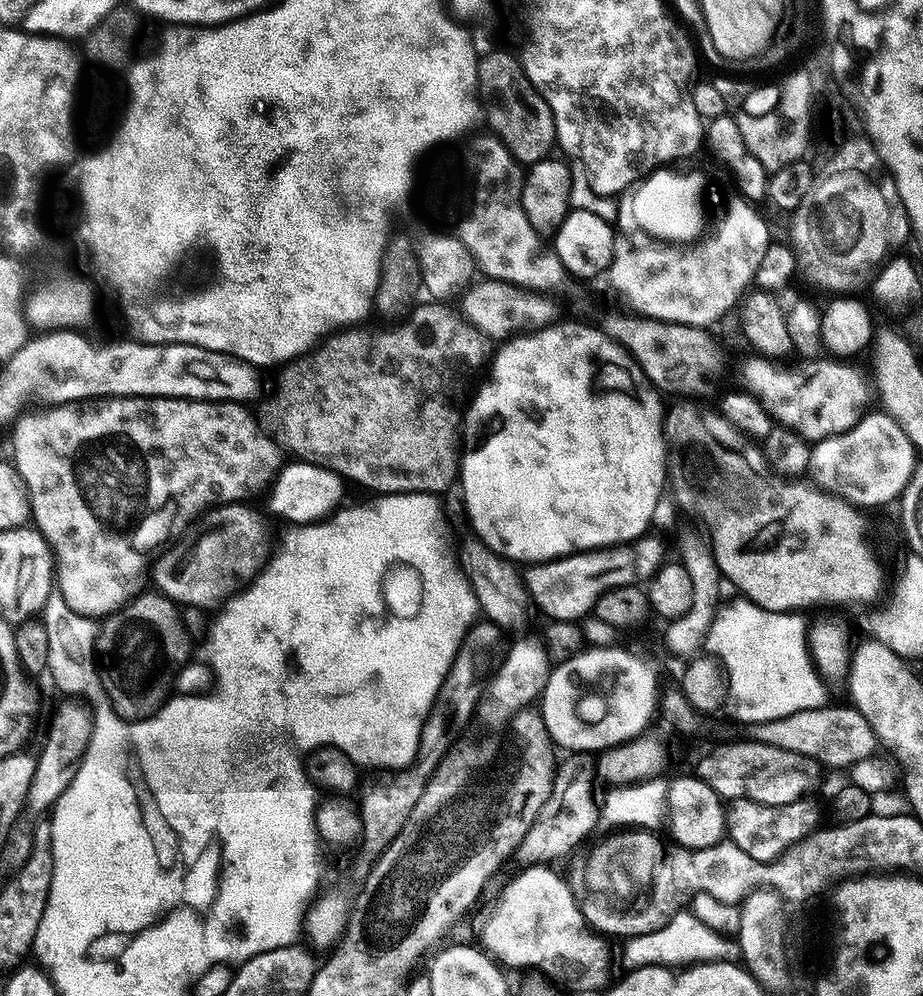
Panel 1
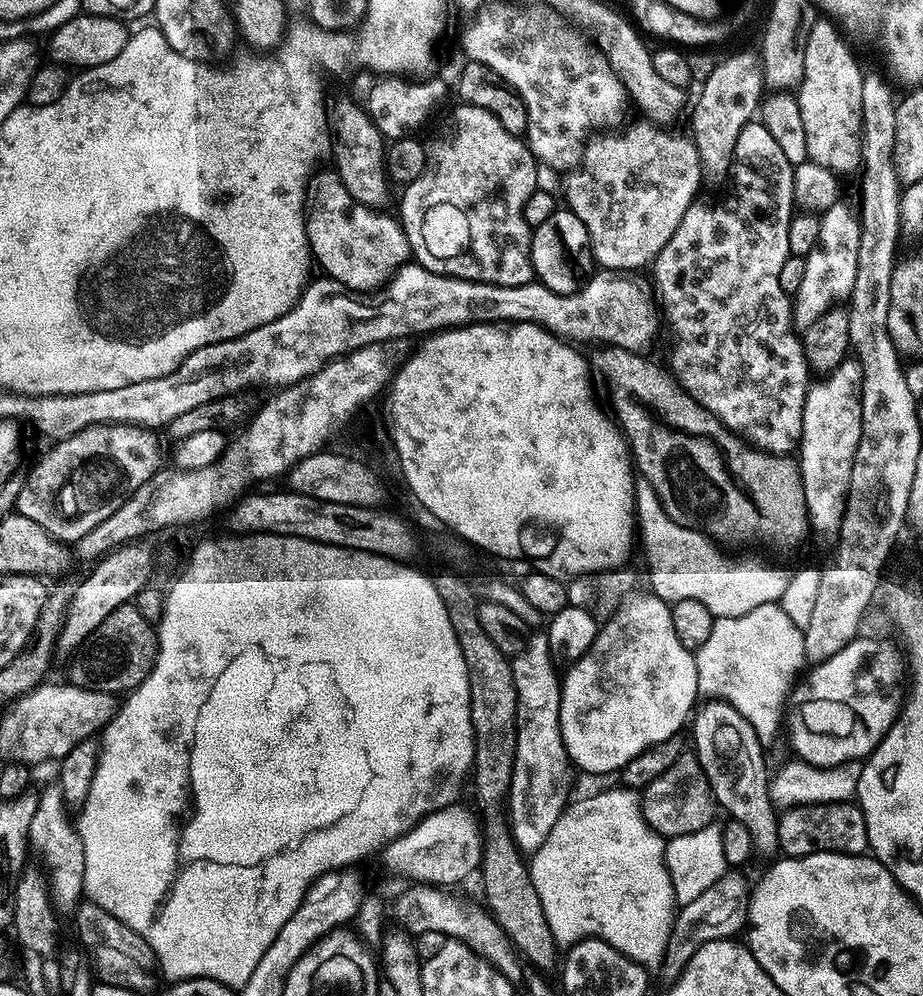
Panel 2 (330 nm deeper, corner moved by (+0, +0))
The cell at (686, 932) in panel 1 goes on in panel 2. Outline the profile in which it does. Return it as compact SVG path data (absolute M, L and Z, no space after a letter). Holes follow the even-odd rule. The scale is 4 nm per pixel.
M617 786L617 788L608 788L605 792L596 792L593 796L586 797L585 800L576 800L573 804L571 801L560 813L558 822L554 822L554 830L546 834L546 842L542 842L537 852L531 853L528 864L530 878L533 879L534 888L541 898L543 913L556 943L560 946L571 946L580 940L599 938L606 941L610 947L617 948L622 955L627 956L635 964L643 964L649 970L655 969L662 963L672 923L676 921L678 911L674 886L671 884L671 876L664 863L665 843L665 837L661 836L653 825L646 822L641 797L633 789Z

